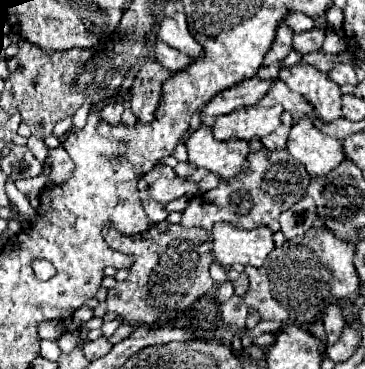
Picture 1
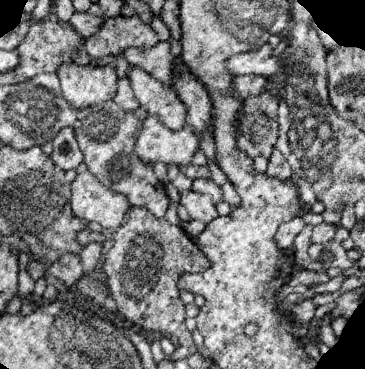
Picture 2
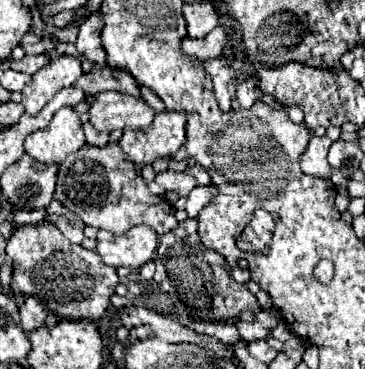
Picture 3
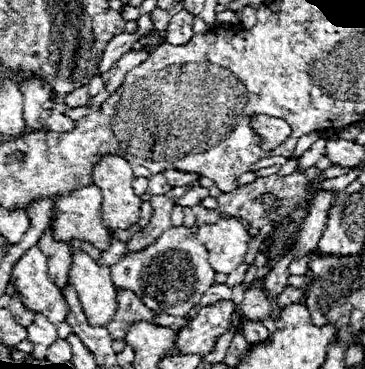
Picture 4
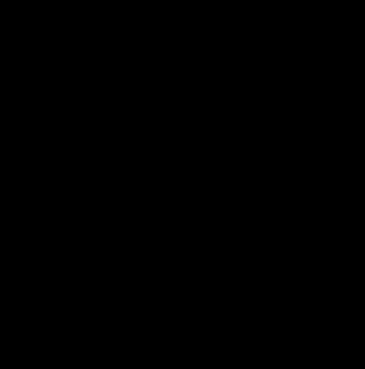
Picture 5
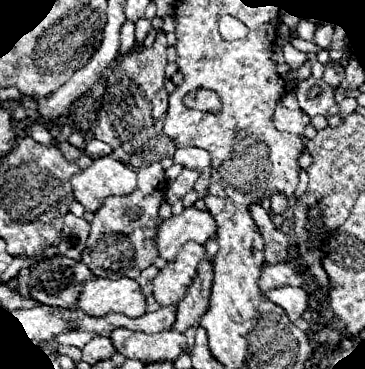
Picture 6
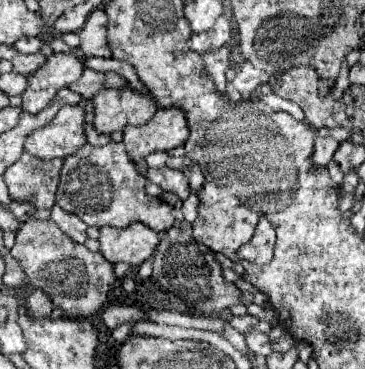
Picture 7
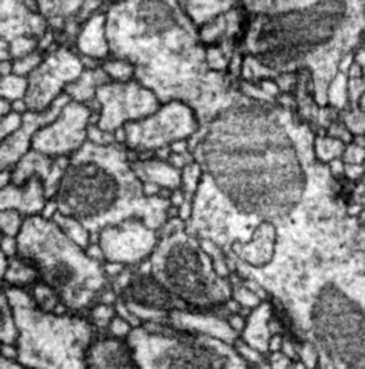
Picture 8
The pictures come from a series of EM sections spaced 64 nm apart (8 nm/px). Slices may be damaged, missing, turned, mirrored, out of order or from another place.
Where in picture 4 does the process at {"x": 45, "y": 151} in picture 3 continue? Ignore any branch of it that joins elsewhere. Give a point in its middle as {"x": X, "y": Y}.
{"x": 98, "y": 296}

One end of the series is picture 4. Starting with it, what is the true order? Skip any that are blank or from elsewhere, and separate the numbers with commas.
4, 8, 7, 3, 6, 1, 2

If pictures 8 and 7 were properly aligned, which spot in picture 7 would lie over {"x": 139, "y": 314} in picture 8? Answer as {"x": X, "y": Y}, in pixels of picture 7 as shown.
{"x": 142, "y": 315}

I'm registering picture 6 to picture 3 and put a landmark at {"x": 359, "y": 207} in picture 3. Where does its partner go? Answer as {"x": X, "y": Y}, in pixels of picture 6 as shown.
{"x": 296, "y": 52}

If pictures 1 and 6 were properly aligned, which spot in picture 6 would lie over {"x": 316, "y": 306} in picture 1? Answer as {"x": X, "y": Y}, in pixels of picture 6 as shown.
{"x": 0, "y": 183}

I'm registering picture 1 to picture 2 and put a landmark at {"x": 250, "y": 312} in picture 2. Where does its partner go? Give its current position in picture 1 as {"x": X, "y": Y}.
{"x": 56, "y": 255}

